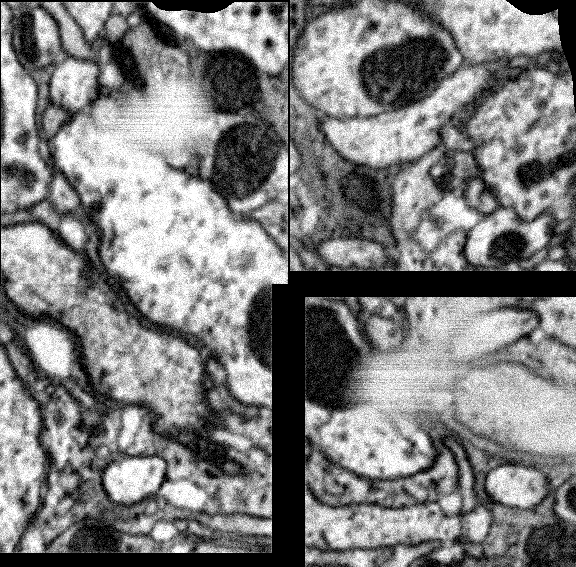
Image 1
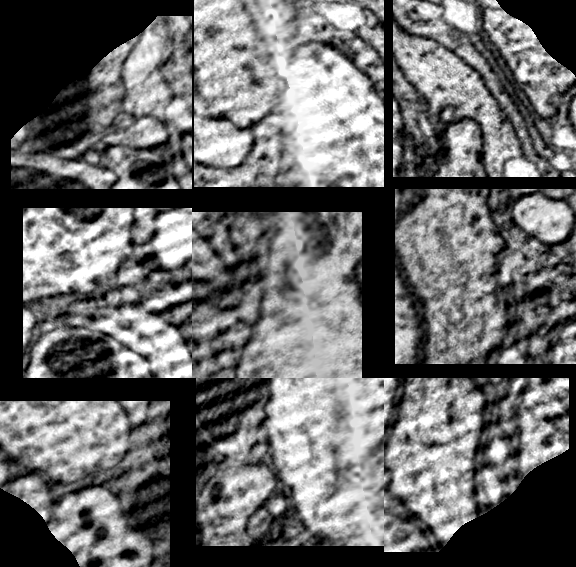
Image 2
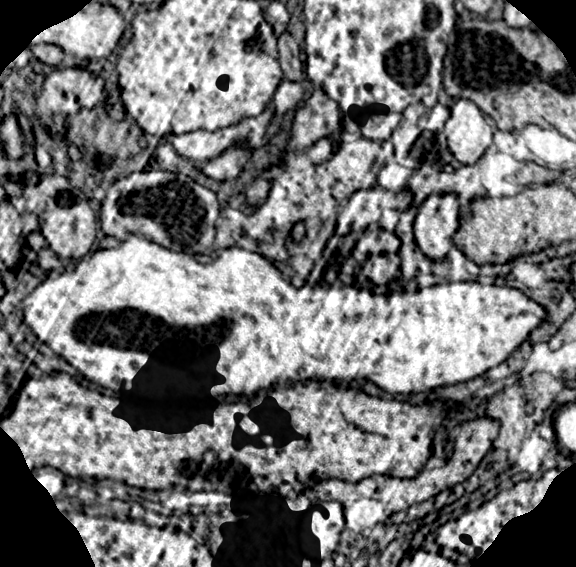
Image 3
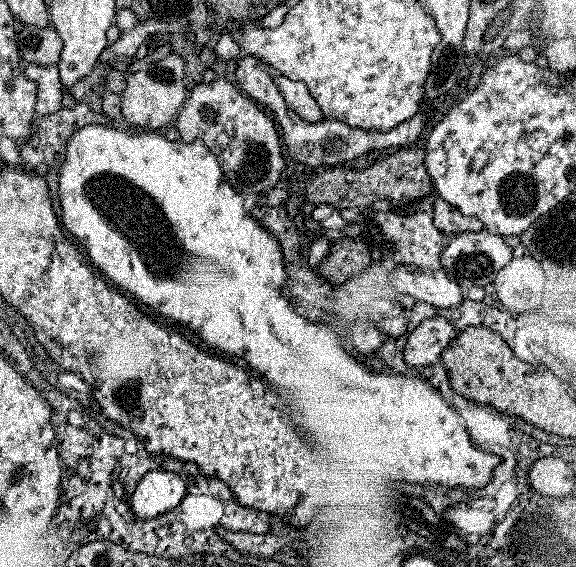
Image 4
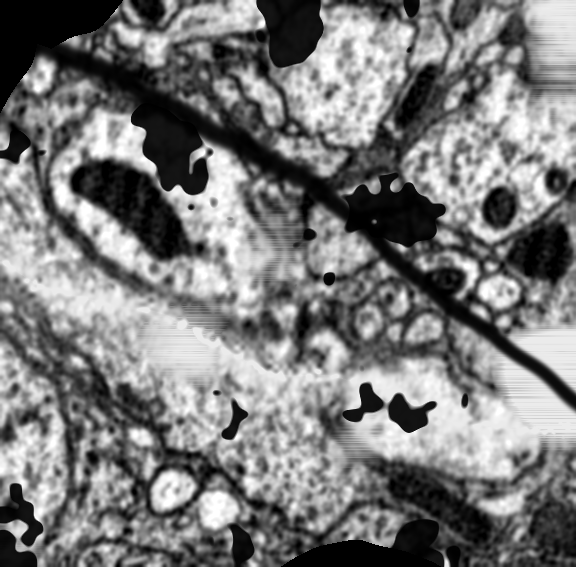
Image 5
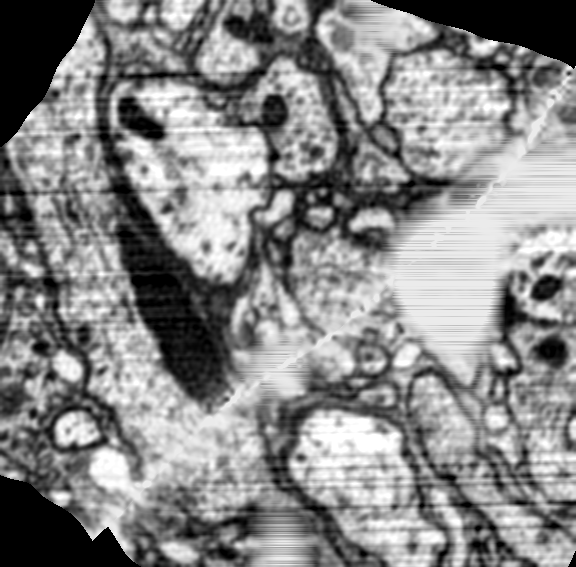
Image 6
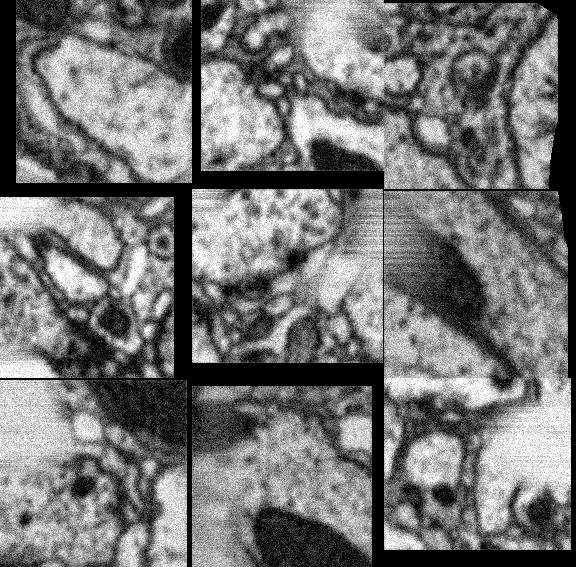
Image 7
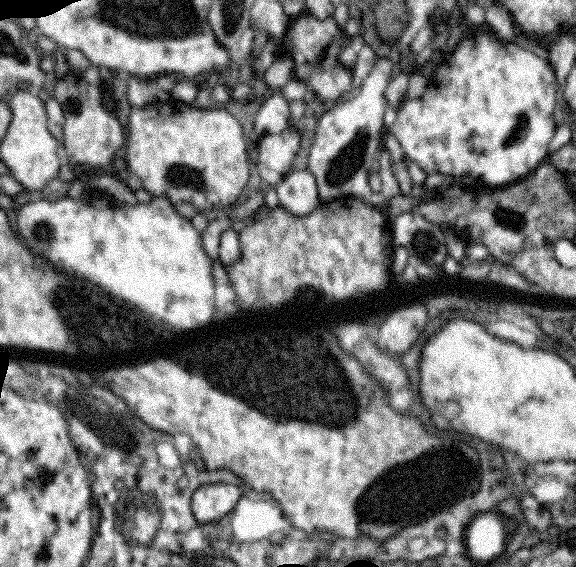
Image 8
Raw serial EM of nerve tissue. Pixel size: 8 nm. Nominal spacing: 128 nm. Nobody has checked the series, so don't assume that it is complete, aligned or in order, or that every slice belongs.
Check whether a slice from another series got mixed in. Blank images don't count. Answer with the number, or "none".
none

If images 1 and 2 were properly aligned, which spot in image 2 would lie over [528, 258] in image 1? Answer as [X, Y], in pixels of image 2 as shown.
[131, 143]

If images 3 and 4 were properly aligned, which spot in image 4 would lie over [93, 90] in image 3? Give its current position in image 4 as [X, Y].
[263, 10]

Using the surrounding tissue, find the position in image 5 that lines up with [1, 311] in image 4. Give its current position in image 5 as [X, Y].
[15, 302]

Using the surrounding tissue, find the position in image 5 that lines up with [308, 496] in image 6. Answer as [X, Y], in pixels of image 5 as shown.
[409, 466]

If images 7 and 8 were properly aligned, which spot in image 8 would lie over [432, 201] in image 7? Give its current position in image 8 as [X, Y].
[156, 374]

